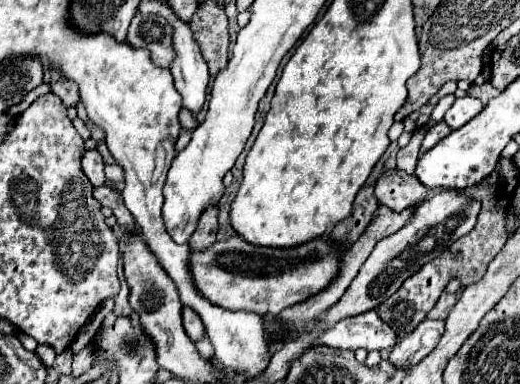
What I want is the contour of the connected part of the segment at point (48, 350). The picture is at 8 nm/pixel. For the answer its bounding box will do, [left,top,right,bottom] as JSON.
[35,346,55,368]

